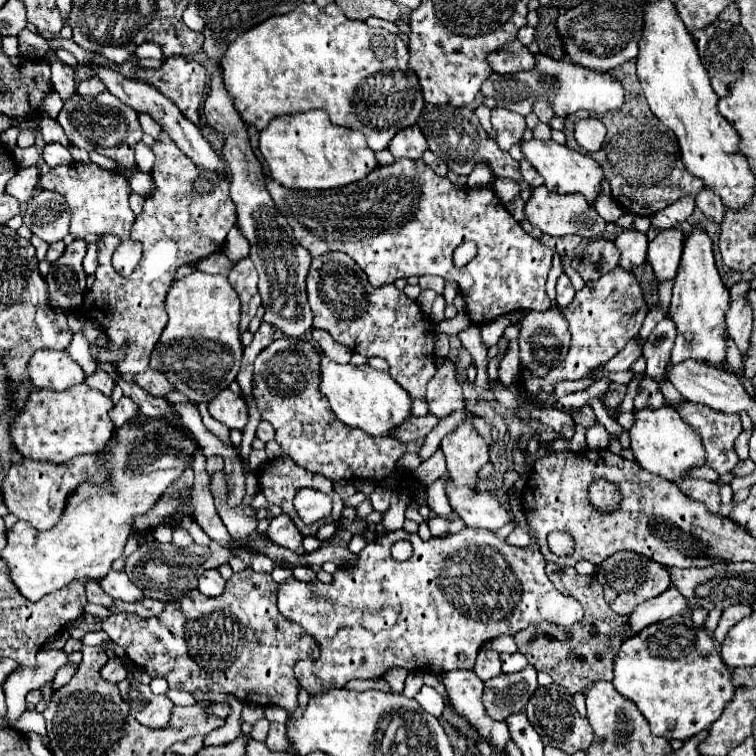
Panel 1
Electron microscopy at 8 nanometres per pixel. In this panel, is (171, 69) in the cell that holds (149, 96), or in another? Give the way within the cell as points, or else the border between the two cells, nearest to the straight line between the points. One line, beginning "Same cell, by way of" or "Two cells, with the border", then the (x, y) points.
Two cells, with the border (141, 80), (157, 88), (168, 100), (172, 100), (176, 104), (180, 112), (183, 112), (183, 115), (188, 120), (191, 120), (196, 126), (200, 126)

